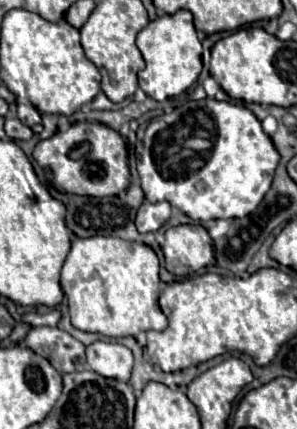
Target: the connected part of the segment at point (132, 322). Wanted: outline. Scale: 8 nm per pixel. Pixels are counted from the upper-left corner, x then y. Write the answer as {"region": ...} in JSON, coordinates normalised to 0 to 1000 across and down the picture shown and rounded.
{"region":[[[404,552],[249,557],[202,636],[202,664],[229,697],[242,758],[364,786],[424,786],[471,772],[545,772],[566,758],[532,711],[532,599],[512,576]]]}

